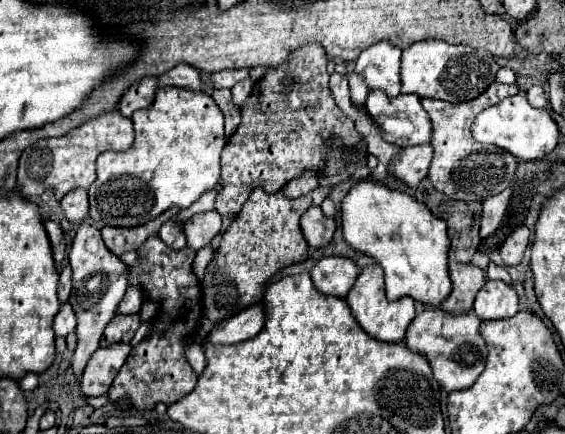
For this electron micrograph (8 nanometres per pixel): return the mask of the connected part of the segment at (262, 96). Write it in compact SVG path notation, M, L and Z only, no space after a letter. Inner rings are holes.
M309 43L297 49L291 59L279 67L269 67L265 79L253 87L253 95L245 109L241 109L241 125L227 141L221 155L223 189L215 201L221 215L237 215L249 193L257 187L265 191L279 191L287 181L299 177L305 169L321 171L327 153L325 139L343 143L347 147L365 149L363 137L355 131L355 123L335 105L329 91L325 49ZM285 75L293 75L293 85L285 87Z

